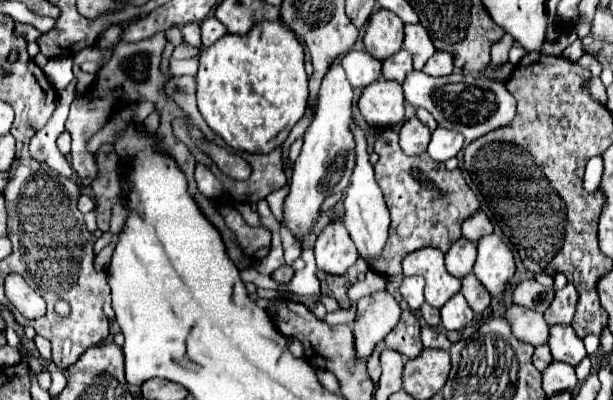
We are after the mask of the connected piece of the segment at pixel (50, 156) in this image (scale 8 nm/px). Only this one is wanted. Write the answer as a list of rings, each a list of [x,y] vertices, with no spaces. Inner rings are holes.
[[[76,79],[66,89],[58,91],[58,105],[56,105],[54,115],[50,117],[48,125],[44,129],[40,129],[30,141],[30,155],[38,161],[48,163],[52,169],[56,169],[64,177],[72,177],[74,171],[72,171],[72,165],[68,163],[66,155],[60,153],[60,149],[56,147],[56,139],[64,131],[68,107],[74,99],[76,99]]]

